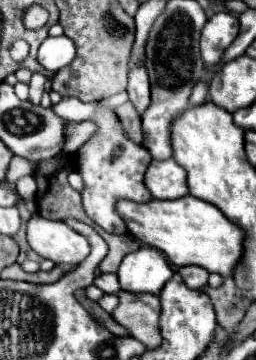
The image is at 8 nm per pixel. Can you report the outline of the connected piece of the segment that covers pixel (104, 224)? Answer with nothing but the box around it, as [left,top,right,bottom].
[52,97,152,235]

